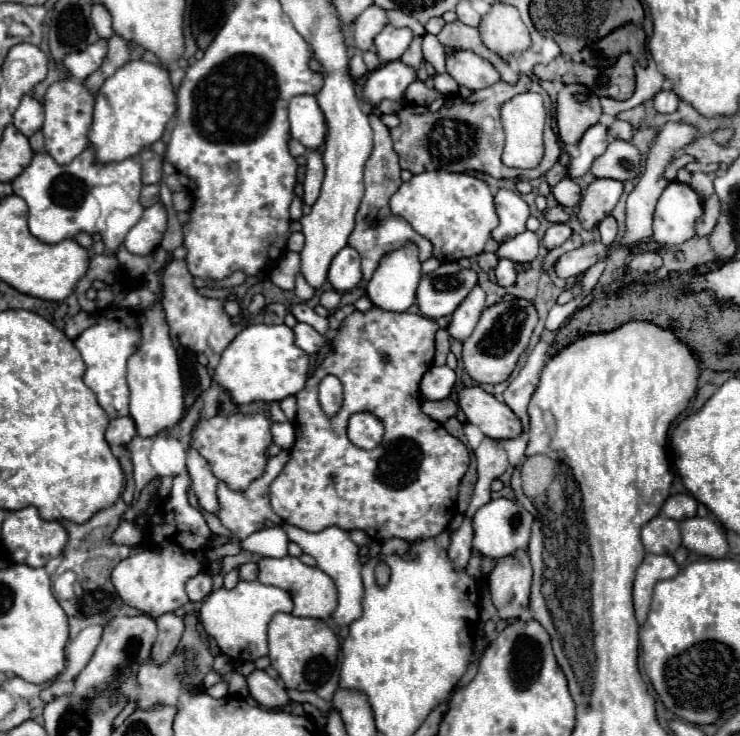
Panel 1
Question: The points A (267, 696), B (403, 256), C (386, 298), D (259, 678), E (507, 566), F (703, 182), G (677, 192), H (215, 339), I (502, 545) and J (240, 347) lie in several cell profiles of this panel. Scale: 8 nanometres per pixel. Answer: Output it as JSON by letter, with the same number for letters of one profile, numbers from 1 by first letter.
{"A":1,"B":2,"C":2,"D":1,"E":3,"F":4,"G":5,"H":6,"I":7,"J":8}

